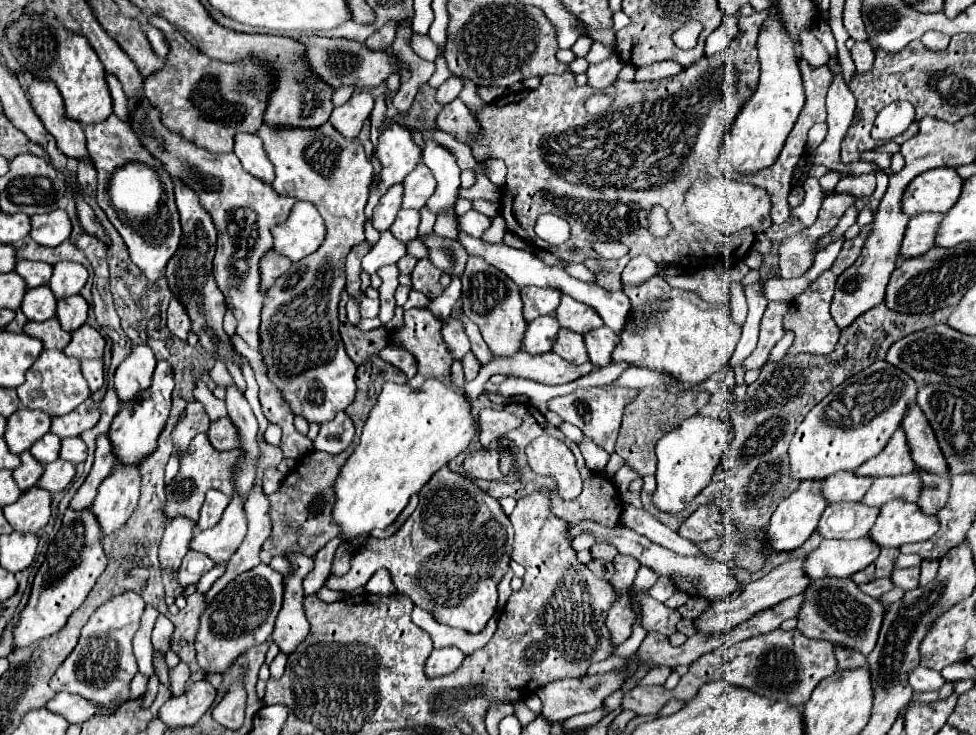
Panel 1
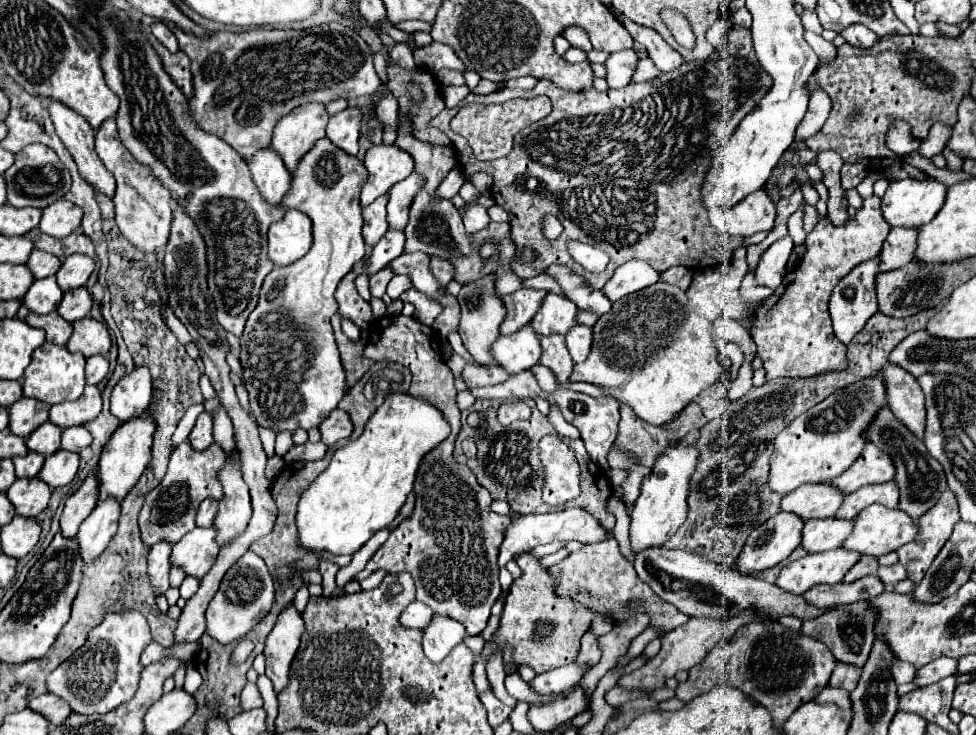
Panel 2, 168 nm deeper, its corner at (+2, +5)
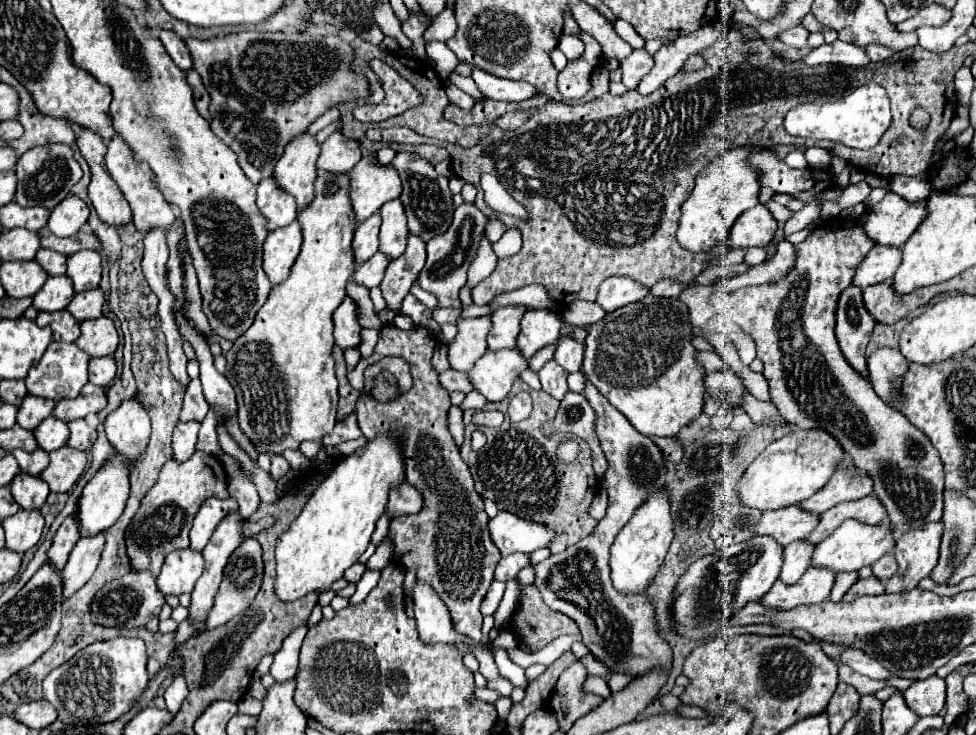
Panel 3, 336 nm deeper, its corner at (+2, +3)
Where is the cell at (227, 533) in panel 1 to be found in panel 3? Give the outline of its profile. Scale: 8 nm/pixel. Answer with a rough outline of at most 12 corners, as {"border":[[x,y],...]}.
{"border":[[172,551],[158,575],[164,597],[192,593],[202,553]]}

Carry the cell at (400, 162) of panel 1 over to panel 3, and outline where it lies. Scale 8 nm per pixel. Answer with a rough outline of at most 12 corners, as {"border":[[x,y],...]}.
{"border":[[364,157],[350,173],[356,223],[398,199],[402,181]]}

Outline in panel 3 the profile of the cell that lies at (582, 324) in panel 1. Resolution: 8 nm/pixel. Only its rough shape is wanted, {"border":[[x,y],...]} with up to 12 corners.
{"border":[[526,311],[518,351],[530,359],[554,343],[562,319],[554,311]]}

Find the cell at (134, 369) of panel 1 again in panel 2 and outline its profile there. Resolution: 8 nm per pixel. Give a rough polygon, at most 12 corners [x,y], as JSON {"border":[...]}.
{"border":[[148,367],[122,375],[110,397],[110,411],[128,421],[152,399]]}

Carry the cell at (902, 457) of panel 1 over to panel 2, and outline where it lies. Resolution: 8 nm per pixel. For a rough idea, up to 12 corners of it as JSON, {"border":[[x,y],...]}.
{"border":[[878,447],[832,483],[844,493],[894,479],[894,461]]}

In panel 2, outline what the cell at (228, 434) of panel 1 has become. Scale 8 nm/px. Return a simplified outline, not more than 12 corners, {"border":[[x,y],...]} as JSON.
{"border":[[198,415],[190,433],[194,449],[202,451],[214,443],[212,415]]}

